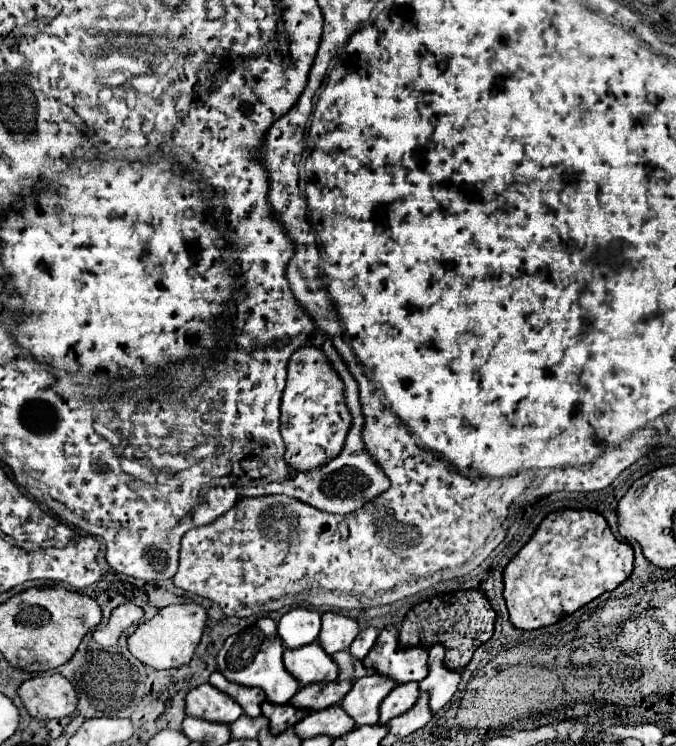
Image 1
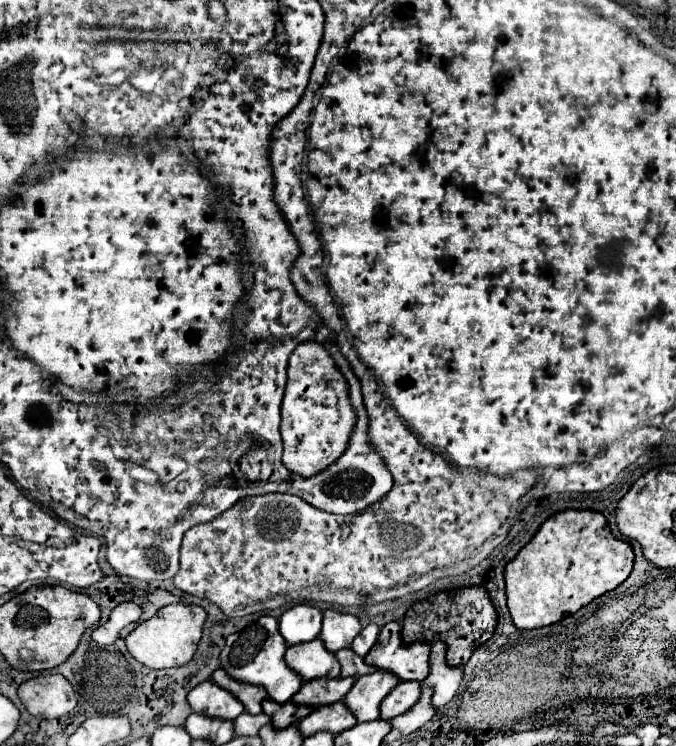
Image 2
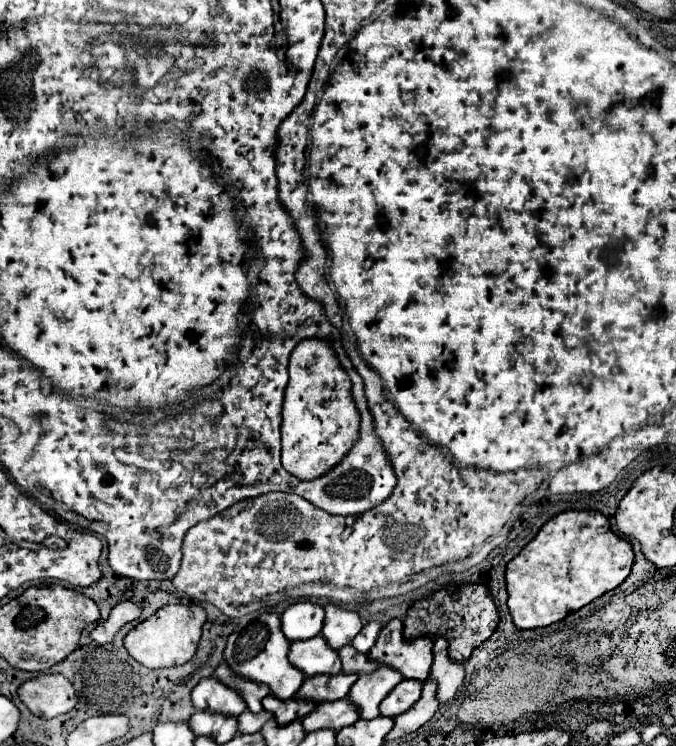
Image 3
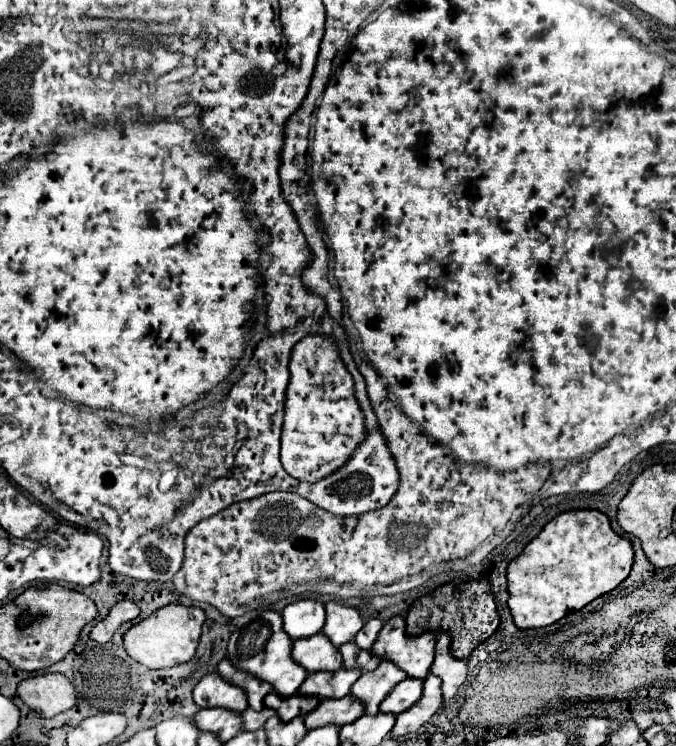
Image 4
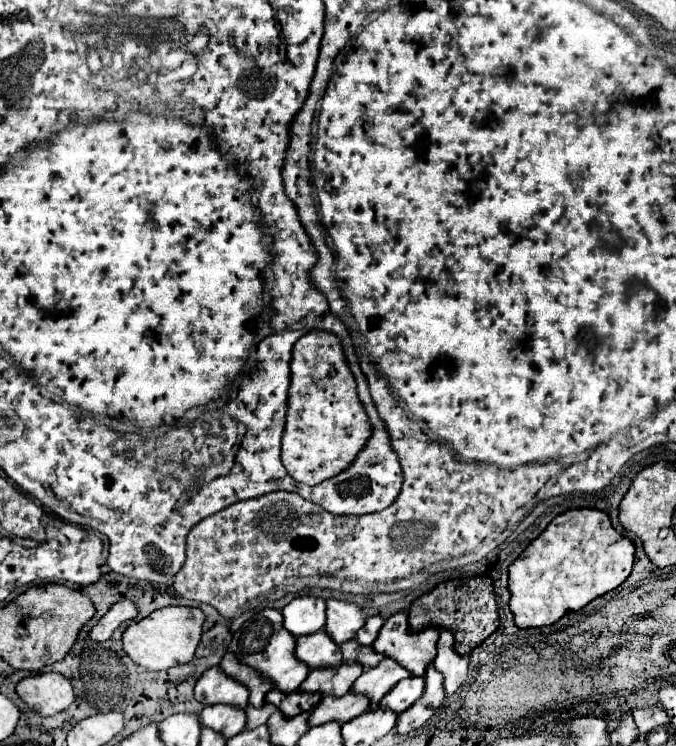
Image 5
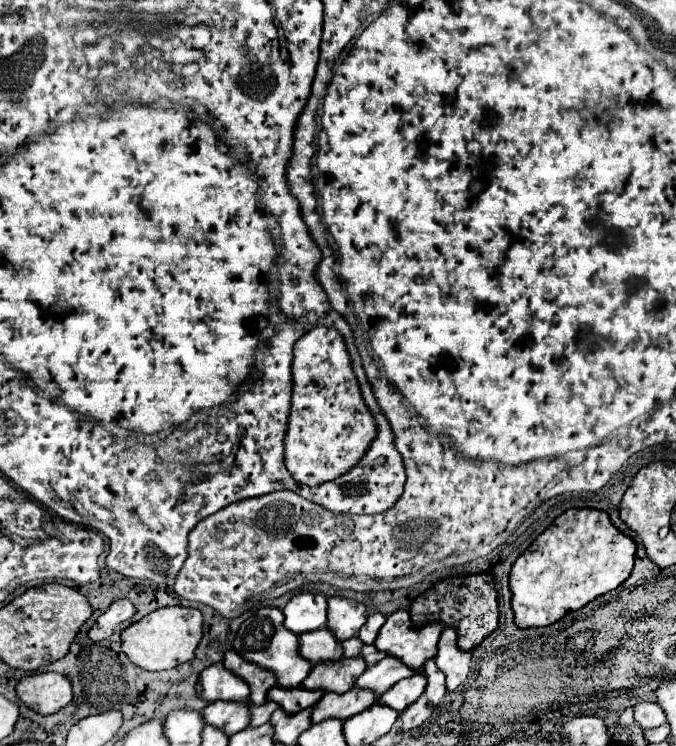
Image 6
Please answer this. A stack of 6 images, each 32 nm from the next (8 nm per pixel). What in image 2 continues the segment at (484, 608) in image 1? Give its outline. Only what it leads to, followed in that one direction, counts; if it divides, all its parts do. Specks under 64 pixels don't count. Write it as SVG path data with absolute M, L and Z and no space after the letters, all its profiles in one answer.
M458 588L448 592L438 592L422 602L416 602L404 616L402 622L402 642L426 642L434 644L442 640L446 644L446 660L450 666L464 666L472 652L494 634L496 610L484 588Z

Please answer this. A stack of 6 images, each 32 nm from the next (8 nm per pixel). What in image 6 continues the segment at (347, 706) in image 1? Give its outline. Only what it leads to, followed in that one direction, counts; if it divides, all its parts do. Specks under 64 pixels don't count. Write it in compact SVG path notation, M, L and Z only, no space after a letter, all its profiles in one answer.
M386 656L384 660L380 660L380 664L374 664L372 668L364 670L364 674L356 680L356 688L370 690L378 702L386 690L390 690L396 682L400 682L402 678L408 678L412 674L414 672L410 668L404 668L404 664L400 664L400 660L392 660L390 656Z

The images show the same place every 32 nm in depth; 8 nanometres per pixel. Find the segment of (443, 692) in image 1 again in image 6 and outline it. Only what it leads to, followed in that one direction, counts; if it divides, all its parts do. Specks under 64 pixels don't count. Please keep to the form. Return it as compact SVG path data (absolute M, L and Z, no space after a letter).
M444 628L438 642L436 666L446 676L448 692L454 692L466 680L468 664L470 664L470 652L458 652L456 648L456 630Z

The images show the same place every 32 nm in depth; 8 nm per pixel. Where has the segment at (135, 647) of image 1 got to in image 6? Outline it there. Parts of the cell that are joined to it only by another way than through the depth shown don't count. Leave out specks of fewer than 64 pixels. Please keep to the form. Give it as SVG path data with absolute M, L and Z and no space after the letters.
M168 606L150 612L122 632L122 652L144 670L168 670L190 662L202 638L202 612L198 608Z

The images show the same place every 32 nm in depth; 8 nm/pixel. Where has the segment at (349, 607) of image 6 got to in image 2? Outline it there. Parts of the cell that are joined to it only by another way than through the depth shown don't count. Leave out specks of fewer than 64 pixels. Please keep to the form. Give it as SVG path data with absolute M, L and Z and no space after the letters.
M326 610L322 620L320 640L328 648L328 652L338 652L342 648L350 648L352 640L360 632L360 622L352 614L342 614L336 610Z

